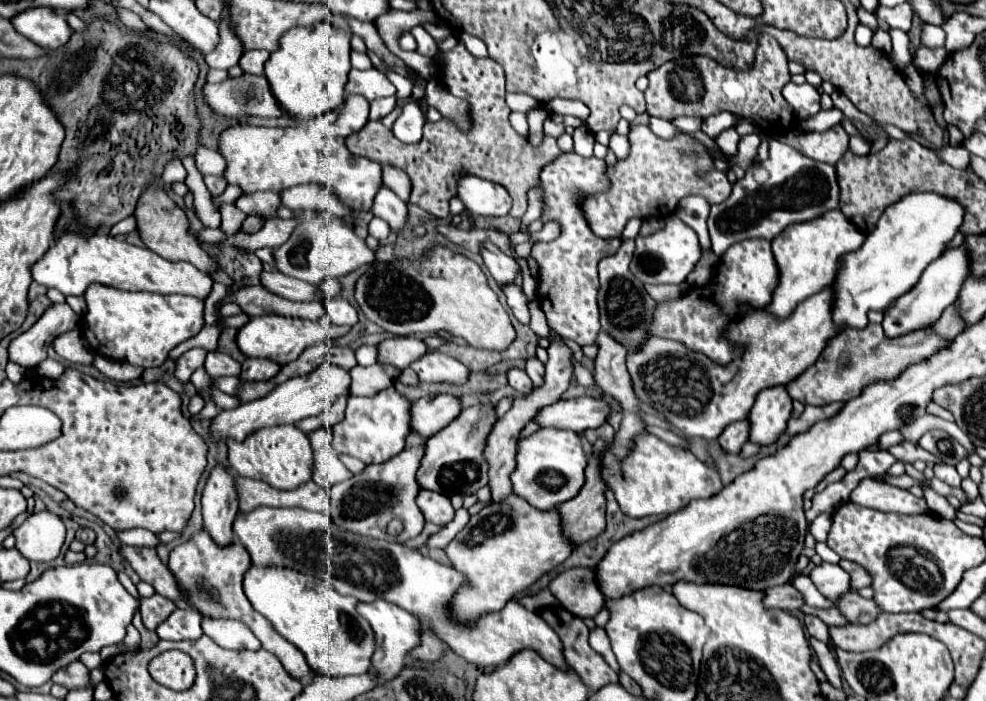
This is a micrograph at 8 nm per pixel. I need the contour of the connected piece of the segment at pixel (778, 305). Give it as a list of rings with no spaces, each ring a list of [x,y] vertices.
[[[839,210],[827,212],[827,216],[809,222],[787,226],[779,236],[775,236],[775,240],[771,240],[773,256],[779,268],[779,282],[773,292],[771,304],[767,304],[767,308],[763,310],[781,320],[791,316],[797,304],[821,292],[835,280],[839,256],[857,250],[859,244],[863,244],[863,240],[865,234],[859,232],[859,228],[855,228],[855,224],[851,224]]]

